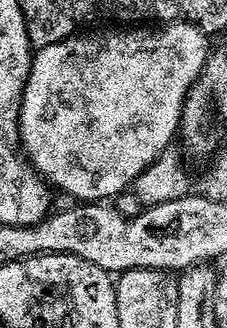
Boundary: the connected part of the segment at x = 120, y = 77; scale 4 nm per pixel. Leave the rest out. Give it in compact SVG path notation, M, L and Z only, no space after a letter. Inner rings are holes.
M165 22L160 26L153 26L157 28L145 28L149 26L133 26L133 28L128 32L128 27L125 26L105 26L102 32L93 32L97 30L81 30L76 34L69 36L65 40L60 40L59 42L55 42L54 44L48 44L46 48L36 49L33 65L31 66L31 70L29 71L29 77L27 78L27 82L25 83L25 93L21 96L21 123L19 125L19 144L23 149L23 155L26 160L29 161L30 164L33 165L34 172L37 173L38 176L41 177L42 180L48 182L54 189L62 188L63 191L66 192L69 196L77 196L78 201L81 202L105 202L110 198L114 198L120 195L121 192L126 191L136 181L137 175L142 172L149 164L152 164L154 160L157 159L158 156L161 155L162 152L166 151L170 147L169 144L179 132L179 125L181 123L181 107L185 104L185 96L189 92L189 88L193 85L197 80L197 76L203 70L203 66L205 65L205 60L208 58L211 51L211 44L208 44L206 33L202 32L201 29L197 28L193 24L186 24L184 22Z

